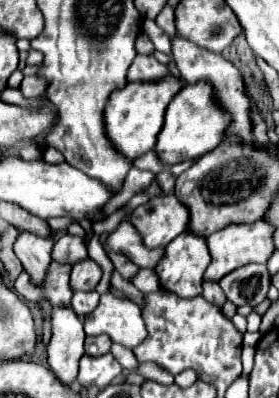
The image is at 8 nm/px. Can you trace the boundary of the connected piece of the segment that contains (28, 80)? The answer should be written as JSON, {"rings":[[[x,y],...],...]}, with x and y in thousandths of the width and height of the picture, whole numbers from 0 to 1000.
{"rings":[[[90,191],[68,226],[82,231],[82,241],[111,246],[111,241],[140,241],[161,236],[161,201],[147,201],[147,191]]]}

